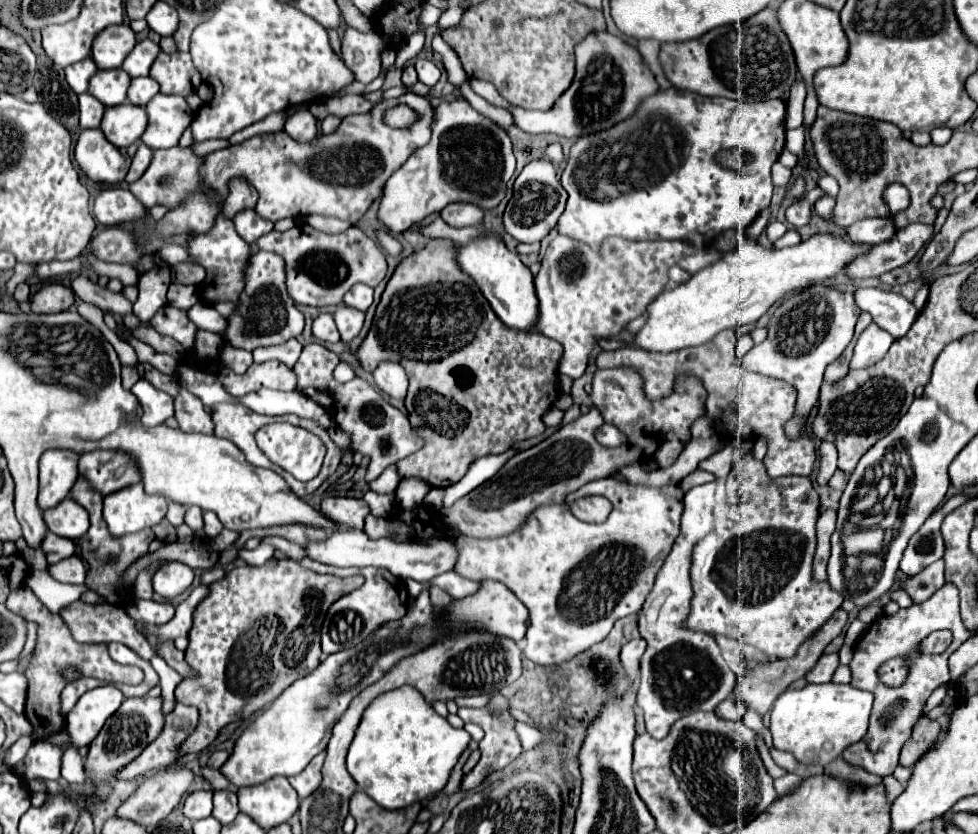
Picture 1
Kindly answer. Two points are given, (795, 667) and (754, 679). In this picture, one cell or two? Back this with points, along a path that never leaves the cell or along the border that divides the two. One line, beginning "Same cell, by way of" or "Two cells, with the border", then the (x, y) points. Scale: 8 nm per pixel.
Same cell, by way of (774, 682)

